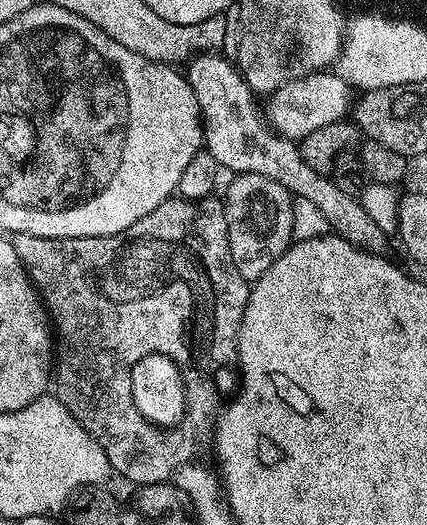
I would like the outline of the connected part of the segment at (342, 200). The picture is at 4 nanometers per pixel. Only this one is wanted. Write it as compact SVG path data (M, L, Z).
M199 54L189 61L188 67L190 67L188 79L196 94L198 109L202 112L204 148L205 151L212 154L215 165L219 169L227 168L230 174L247 172L248 174L262 174L264 178L272 178L272 182L276 182L287 189L291 188L295 197L308 198L308 202L312 202L312 206L316 206L316 210L320 210L320 214L324 214L324 218L330 223L331 229L343 240L371 254L379 251L378 247L384 240L384 234L378 229L376 222L372 222L372 218L367 214L365 207L355 197L340 194L340 190L336 190L334 181L330 176L321 176L316 170L312 170L312 166L308 166L300 158L300 150L295 141L283 139L277 132L267 127L263 121L263 125L258 121L258 116L254 113L254 104L250 101L252 99L251 90L243 80L242 73L231 61L229 64L222 57L222 54Z

